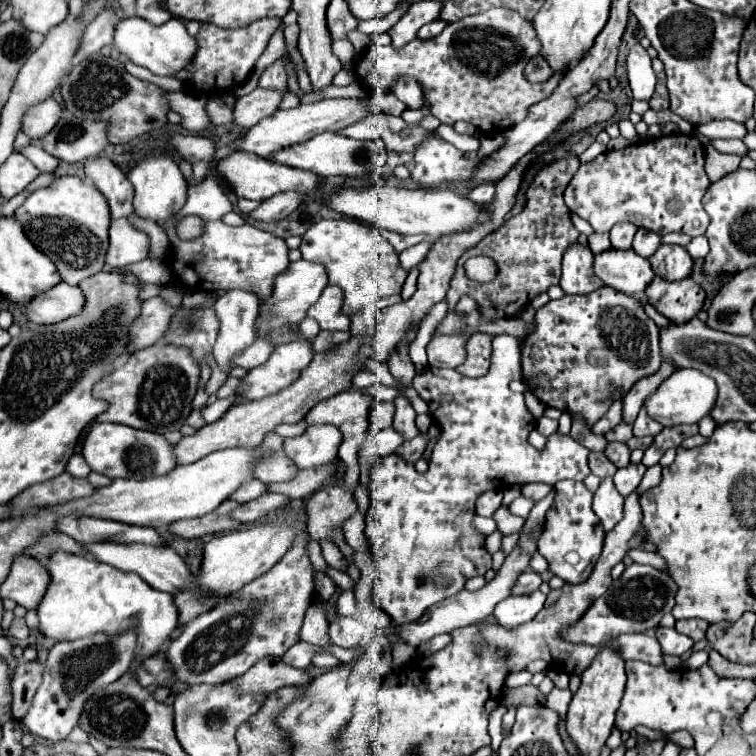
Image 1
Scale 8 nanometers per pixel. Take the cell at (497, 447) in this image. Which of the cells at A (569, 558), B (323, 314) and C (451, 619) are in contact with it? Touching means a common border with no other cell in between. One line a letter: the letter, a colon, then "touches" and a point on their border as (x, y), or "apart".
A: touches (568, 479)
B: apart
C: touches (429, 608)

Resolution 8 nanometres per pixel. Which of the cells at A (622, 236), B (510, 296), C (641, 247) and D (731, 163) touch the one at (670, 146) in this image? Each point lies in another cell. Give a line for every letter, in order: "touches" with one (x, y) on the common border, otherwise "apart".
A: touches (623, 221)
B: touches (566, 188)
C: touches (650, 229)
D: touches (704, 163)

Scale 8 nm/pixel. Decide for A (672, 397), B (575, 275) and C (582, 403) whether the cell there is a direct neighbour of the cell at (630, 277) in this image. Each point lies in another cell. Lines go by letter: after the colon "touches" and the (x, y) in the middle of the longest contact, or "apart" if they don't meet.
A: apart
B: touches (594, 271)
C: touches (617, 289)

